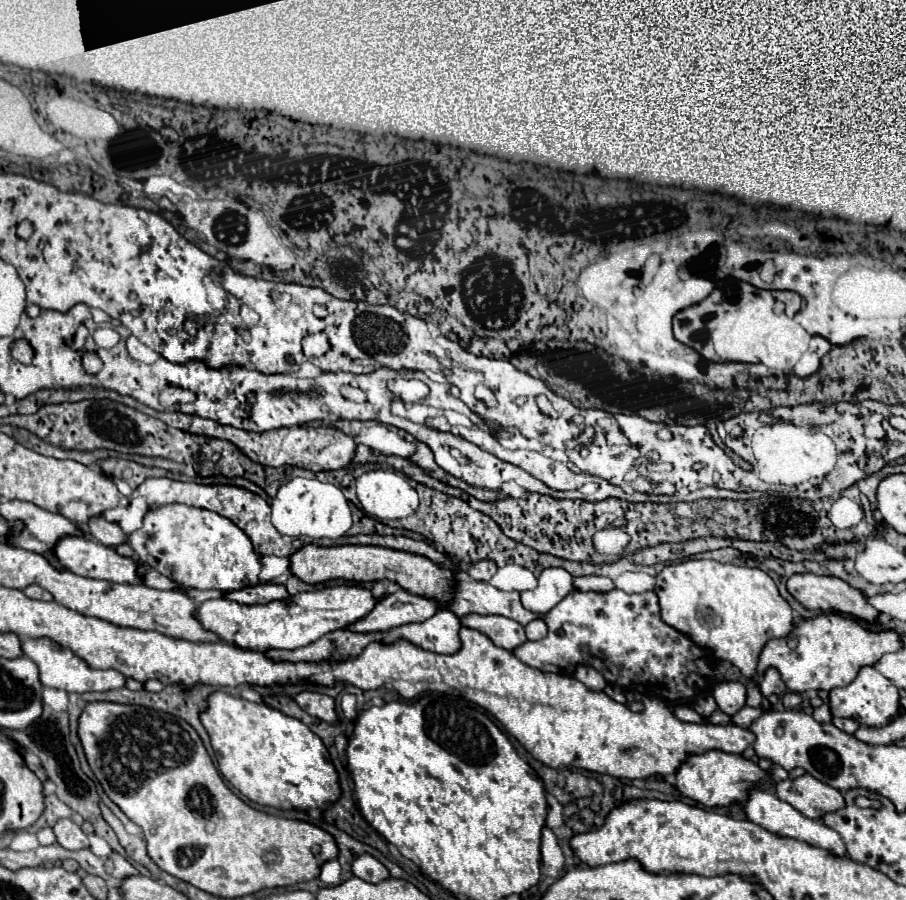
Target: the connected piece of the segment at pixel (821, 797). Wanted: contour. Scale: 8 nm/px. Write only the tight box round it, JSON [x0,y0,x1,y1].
[776,774,844,820]

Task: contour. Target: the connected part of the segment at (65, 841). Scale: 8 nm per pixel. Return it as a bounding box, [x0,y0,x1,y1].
[52,818,88,850]

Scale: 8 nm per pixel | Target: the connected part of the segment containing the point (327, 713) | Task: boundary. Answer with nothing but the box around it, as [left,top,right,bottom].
[296,692,338,724]

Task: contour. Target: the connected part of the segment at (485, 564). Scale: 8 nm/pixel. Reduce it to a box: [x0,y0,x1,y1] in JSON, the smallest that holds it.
[468,560,498,582]

